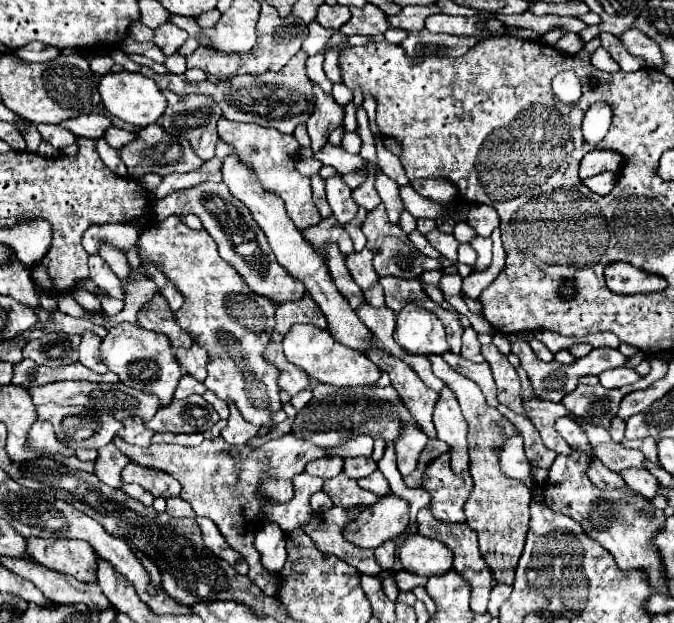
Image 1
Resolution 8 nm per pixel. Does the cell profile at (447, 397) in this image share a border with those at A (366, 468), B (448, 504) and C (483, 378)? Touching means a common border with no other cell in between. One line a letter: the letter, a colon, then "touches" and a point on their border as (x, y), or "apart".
A: apart
B: touches (452, 468)
C: apart

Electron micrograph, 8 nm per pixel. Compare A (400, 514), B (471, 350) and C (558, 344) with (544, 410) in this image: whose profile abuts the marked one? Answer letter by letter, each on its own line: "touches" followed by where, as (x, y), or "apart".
A: apart
B: apart
C: apart

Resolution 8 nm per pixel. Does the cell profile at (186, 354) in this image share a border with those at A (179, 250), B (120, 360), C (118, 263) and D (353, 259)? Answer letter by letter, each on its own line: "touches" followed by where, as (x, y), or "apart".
A: touches (207, 357)
B: touches (177, 361)
C: apart
D: apart

